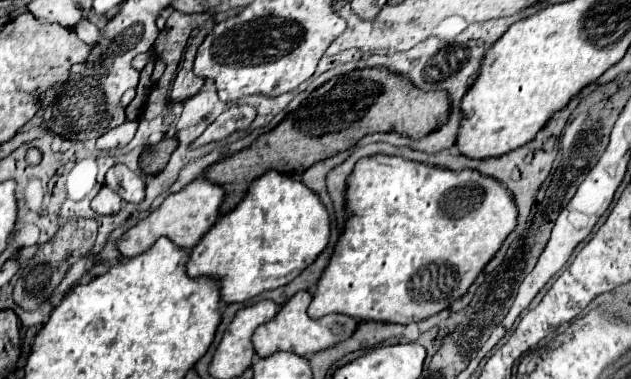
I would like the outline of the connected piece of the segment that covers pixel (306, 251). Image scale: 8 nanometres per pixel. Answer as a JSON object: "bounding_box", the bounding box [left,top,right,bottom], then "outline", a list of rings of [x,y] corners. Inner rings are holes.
{"bounding_box":[187,171,329,303],"outline":[[[267,171],[251,183],[247,195],[237,203],[233,211],[229,211],[225,217],[219,217],[215,227],[211,227],[209,235],[199,239],[199,243],[191,247],[187,273],[189,277],[193,275],[193,279],[217,279],[221,287],[221,301],[243,303],[261,295],[263,291],[271,291],[293,281],[303,269],[307,269],[317,259],[317,255],[327,247],[327,243],[329,215],[317,195],[313,195],[313,191],[309,191],[301,181],[295,181],[289,175]]]}

